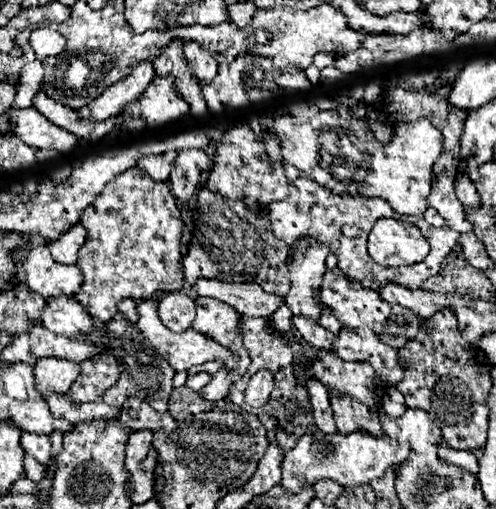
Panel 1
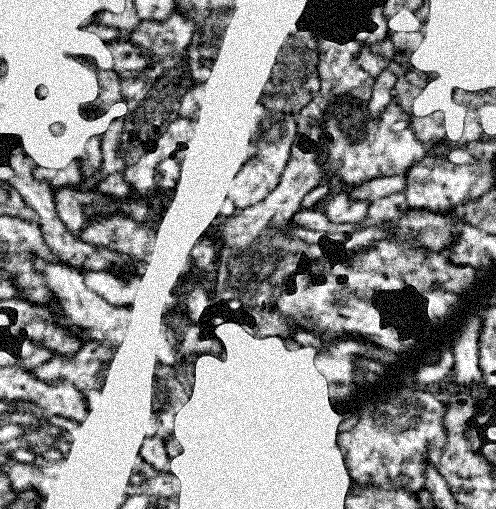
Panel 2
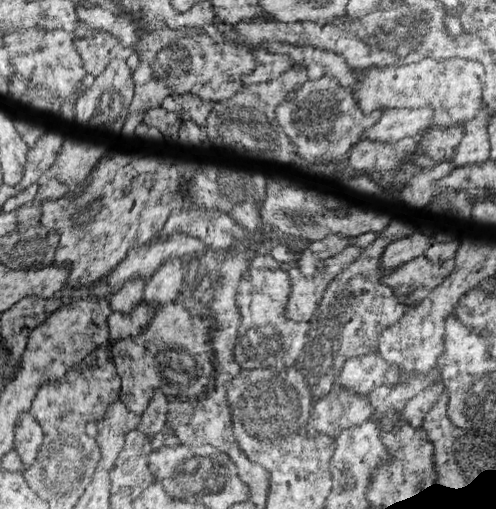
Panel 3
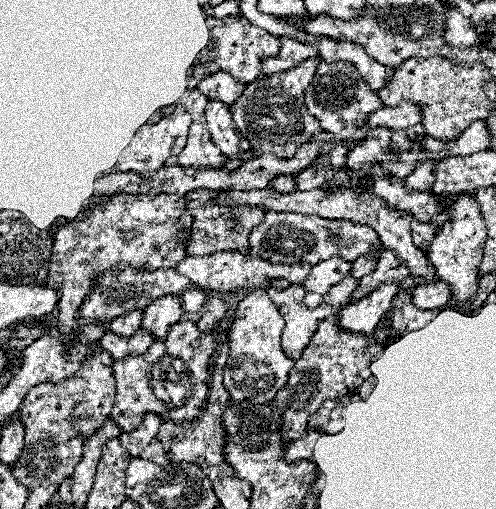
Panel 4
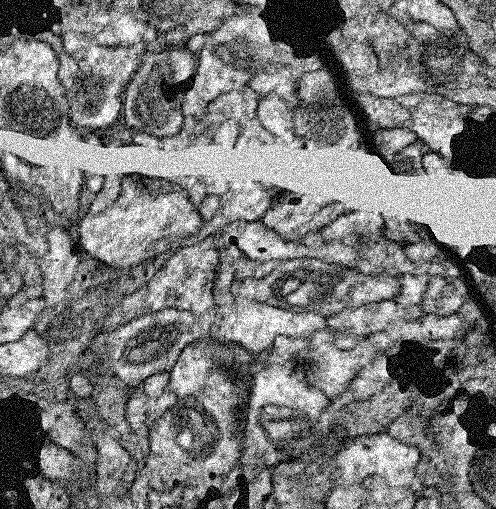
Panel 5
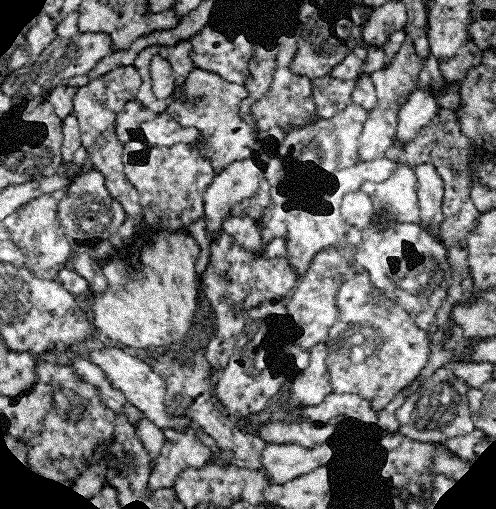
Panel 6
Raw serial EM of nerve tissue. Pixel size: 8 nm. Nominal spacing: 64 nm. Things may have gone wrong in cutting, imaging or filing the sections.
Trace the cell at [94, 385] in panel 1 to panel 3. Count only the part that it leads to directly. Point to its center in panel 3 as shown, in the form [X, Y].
[415, 342]

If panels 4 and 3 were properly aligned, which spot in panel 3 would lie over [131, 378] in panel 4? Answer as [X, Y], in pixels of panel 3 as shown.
[137, 366]

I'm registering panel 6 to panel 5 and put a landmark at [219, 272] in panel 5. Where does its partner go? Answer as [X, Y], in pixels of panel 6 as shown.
[244, 240]

